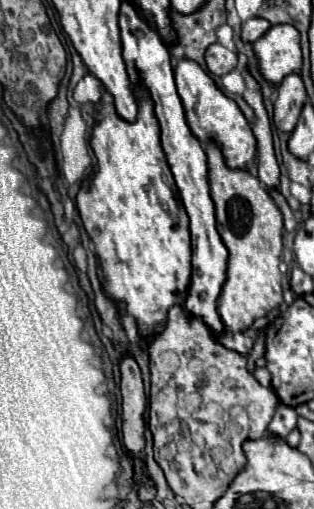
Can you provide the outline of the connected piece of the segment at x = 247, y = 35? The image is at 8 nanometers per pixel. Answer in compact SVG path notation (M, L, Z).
M253 17L253 19L245 21L245 23L243 23L243 31L241 31L243 43L253 43L253 41L257 41L263 33L267 33L269 27L271 27L271 23L265 21L265 19L259 19L259 17Z

